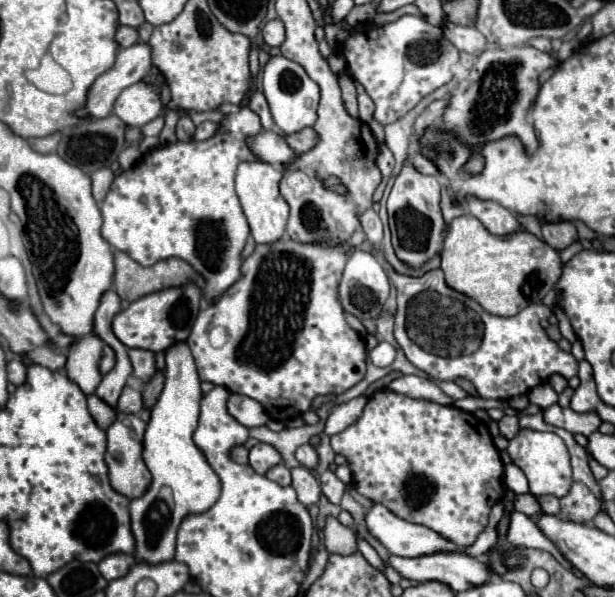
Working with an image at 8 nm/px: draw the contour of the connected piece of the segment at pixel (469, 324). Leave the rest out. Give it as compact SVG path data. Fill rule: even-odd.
M369 208L363 216L361 216L361 226L367 234L367 240L371 242L371 246L377 250L377 258L381 262L381 266L385 268L389 280L393 280L393 286L397 288L397 312L395 312L395 340L401 346L401 350L405 352L407 360L419 368L421 372L425 372L429 378L433 380L445 380L445 382L455 382L457 378L465 378L469 380L475 390L479 392L481 398L495 398L495 400L509 400L513 396L521 396L527 394L529 390L533 390L535 386L547 382L551 378L551 374L561 374L567 380L571 376L577 376L579 370L579 362L575 360L575 356L571 352L565 352L559 348L557 342L553 342L547 332L541 328L539 324L539 316L527 308L521 310L517 316L511 318L501 318L501 316L491 316L487 314L473 298L463 296L451 288L447 288L443 272L437 270L429 270L423 276L407 276L407 274L399 274L387 260L383 254L383 224L379 220L379 216L375 214L373 208Z

